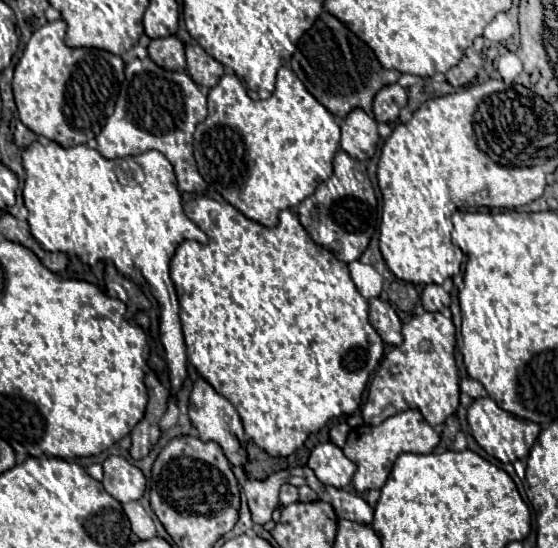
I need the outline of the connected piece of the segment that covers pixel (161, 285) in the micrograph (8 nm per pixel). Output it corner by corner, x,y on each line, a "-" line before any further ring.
38,140
22,152
22,164
26,170
24,204
30,212
30,232
38,240
38,244
48,252
74,252
84,264
90,266
96,265
102,258
110,258
122,276
134,280
142,288
148,288
158,300
162,310
160,340
170,370
170,398
176,402
176,394
186,378
186,344
178,318
178,298
168,270
178,244
182,244
184,240
206,244
208,236
184,214
172,164
158,150
106,160
98,150
88,148
86,144
64,148
56,142
46,142
44,146

